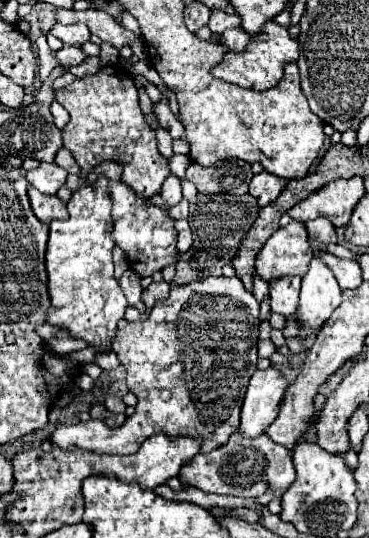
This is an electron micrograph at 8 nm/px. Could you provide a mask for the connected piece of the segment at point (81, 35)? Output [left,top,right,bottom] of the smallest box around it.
[51,23,89,45]

